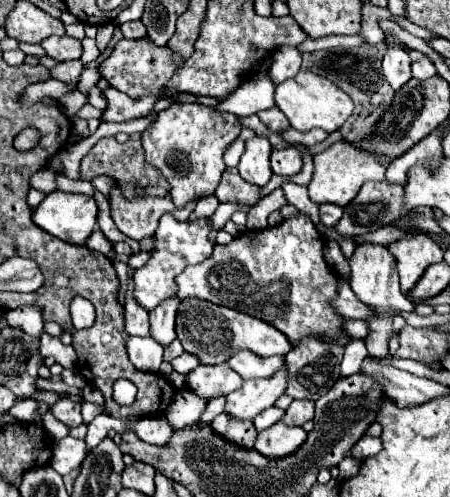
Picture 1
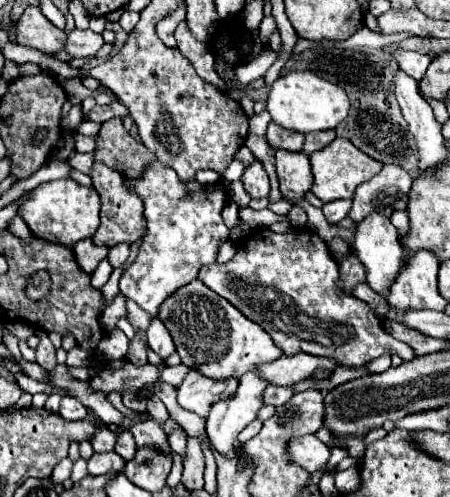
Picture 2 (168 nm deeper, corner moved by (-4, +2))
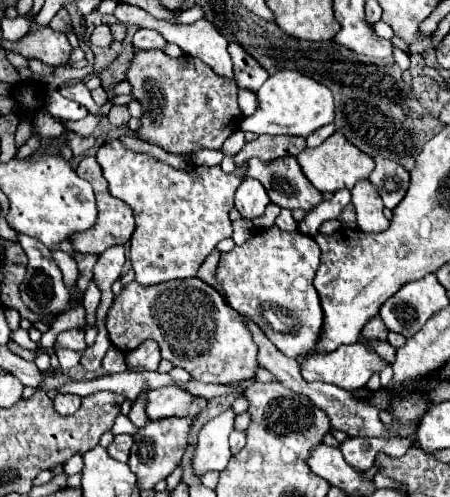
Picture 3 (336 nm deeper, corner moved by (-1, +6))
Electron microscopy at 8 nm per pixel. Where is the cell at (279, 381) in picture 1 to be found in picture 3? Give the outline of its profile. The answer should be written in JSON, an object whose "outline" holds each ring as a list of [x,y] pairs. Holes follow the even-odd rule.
{"outline":[[[230,406],[228,410],[224,410],[216,418],[210,418],[202,426],[198,434],[196,454],[192,460],[196,476],[202,476],[208,470],[218,470],[218,472],[224,470],[224,466],[232,456],[228,436],[234,430],[234,420],[236,420],[236,414]]]}

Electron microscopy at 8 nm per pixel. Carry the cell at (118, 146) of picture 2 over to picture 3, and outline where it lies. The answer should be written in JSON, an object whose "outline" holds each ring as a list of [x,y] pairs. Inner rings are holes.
{"outline":[[[112,106],[108,112],[110,124],[126,124],[130,120],[130,112],[126,106]]]}

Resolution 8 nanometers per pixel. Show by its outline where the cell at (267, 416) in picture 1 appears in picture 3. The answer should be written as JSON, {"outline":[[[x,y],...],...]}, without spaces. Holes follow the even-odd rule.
{"outline":[[[234,430],[234,432],[230,434],[230,448],[232,448],[232,454],[240,452],[240,450],[244,448],[244,444],[246,444],[246,432],[244,432],[244,430]]]}

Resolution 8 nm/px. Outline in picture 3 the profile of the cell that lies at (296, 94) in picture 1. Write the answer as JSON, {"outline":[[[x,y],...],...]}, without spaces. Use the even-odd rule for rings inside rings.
{"outline":[[[280,70],[272,74],[256,92],[258,108],[252,116],[244,118],[240,128],[256,134],[288,134],[288,136],[308,136],[314,130],[330,124],[334,120],[334,96],[328,86],[296,72]]]}

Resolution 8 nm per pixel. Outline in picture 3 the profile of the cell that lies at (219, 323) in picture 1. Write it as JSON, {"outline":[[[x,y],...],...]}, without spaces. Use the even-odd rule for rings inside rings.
{"outline":[[[200,278],[162,282],[160,286],[138,286],[130,282],[108,310],[108,334],[114,346],[134,350],[152,338],[160,342],[162,358],[190,372],[194,380],[210,384],[232,384],[252,378],[258,370],[258,346],[244,316],[228,306],[226,298]]]}

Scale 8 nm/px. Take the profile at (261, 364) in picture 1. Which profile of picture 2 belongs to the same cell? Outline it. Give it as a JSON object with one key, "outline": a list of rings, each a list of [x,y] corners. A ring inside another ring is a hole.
{"outline":[[[295,354],[295,356],[281,356],[279,360],[259,366],[257,374],[277,386],[291,386],[311,378],[317,370],[335,370],[339,364],[331,358],[315,358],[311,354]]]}

